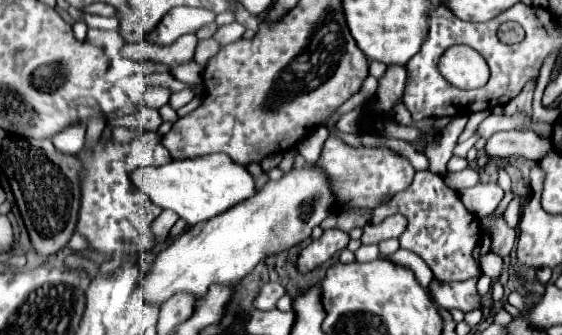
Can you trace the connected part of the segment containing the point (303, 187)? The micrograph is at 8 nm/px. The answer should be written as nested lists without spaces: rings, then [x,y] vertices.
[[[314,166],[290,170],[278,182],[268,180],[254,198],[240,202],[234,210],[228,210],[228,214],[194,228],[190,226],[146,268],[140,290],[146,302],[156,308],[178,292],[188,292],[194,300],[202,300],[212,284],[234,286],[250,274],[262,258],[308,238],[312,228],[330,212],[330,188],[326,186],[326,178],[322,178]]]

